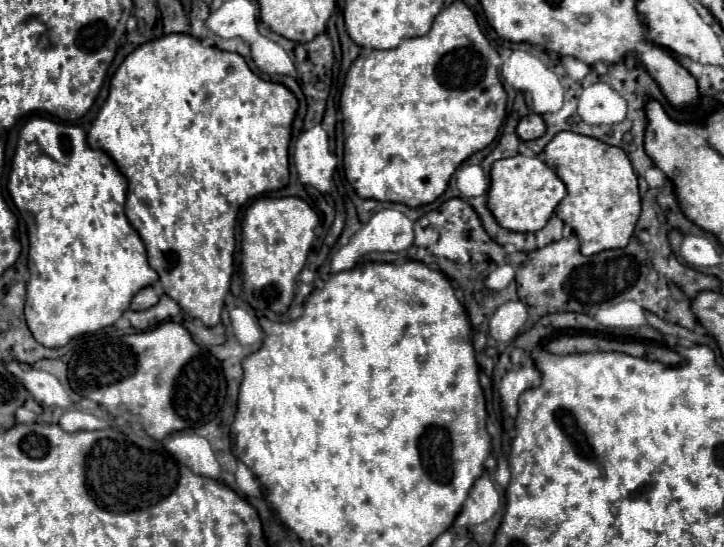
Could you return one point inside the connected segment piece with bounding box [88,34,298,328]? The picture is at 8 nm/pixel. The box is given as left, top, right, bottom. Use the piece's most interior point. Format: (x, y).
(197, 133)

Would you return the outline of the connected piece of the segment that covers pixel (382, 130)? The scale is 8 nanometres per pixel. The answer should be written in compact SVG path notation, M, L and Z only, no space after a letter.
M464 2L446 6L426 36L402 40L392 50L372 50L356 58L340 96L344 116L344 170L362 198L424 206L448 186L454 170L474 152L486 148L506 116L506 92L500 82L500 56L484 38Z

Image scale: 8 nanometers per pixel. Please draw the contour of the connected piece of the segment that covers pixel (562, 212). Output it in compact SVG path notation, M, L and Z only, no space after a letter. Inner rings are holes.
M558 132L544 148L542 160L552 170L556 168L556 174L566 184L568 194L558 204L556 214L576 232L580 252L592 256L602 250L624 248L640 216L638 178L624 150L576 132Z

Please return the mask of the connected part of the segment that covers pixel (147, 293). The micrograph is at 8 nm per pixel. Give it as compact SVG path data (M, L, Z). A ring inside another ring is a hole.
M146 286L146 288L142 288L142 290L132 298L130 310L140 312L140 310L146 310L146 308L154 306L156 302L158 302L158 294L154 292L154 288L152 288L152 286Z

